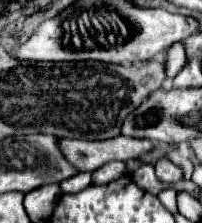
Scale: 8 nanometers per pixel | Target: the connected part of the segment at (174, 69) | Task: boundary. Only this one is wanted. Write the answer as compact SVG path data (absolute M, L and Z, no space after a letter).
M175 43L169 51L169 57L167 57L167 77L175 77L179 73L179 69L183 67L185 63L185 51L183 51L183 45L181 43Z

